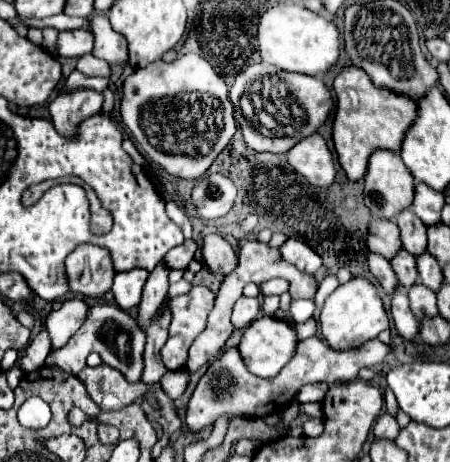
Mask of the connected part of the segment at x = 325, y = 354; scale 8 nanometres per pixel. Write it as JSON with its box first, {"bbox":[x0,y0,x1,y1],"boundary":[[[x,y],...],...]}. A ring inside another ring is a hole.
{"bbox":[185,336,391,430],"boundary":[[[313,336],[307,340],[301,340],[297,346],[295,358],[277,374],[277,378],[259,378],[253,376],[247,366],[243,364],[243,358],[237,348],[227,348],[221,352],[219,358],[215,358],[207,372],[201,376],[195,392],[191,394],[191,400],[187,404],[185,412],[185,424],[189,430],[203,430],[211,424],[215,424],[217,418],[237,418],[237,416],[257,416],[263,418],[267,414],[279,412],[281,402],[287,406],[291,400],[295,400],[301,386],[309,382],[351,382],[357,380],[357,374],[361,368],[375,368],[383,362],[383,358],[391,352],[387,344],[381,340],[371,340],[367,344],[361,344],[359,348],[351,348],[347,352],[335,352],[323,338]]]}

